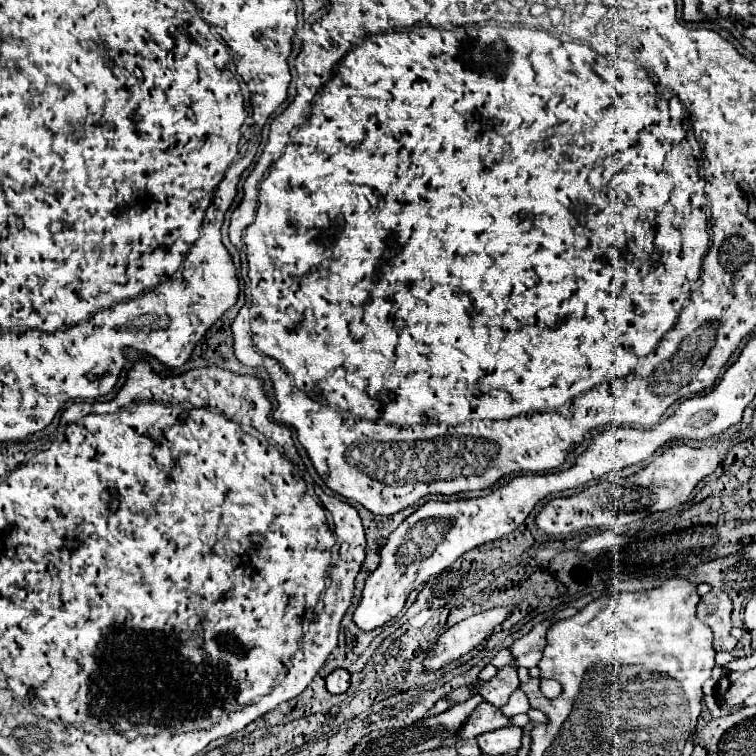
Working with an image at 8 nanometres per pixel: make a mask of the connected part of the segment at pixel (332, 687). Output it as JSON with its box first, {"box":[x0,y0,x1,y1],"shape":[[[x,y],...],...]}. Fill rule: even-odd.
{"box":[325,669,349,693],"shape":[[[337,669],[325,681],[327,681],[329,693],[345,693],[349,687],[349,673],[345,669]]]}

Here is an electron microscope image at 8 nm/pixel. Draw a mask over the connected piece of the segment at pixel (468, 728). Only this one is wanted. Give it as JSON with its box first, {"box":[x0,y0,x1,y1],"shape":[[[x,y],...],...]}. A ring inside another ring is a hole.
{"box":[455,703,509,743],"shape":[[[481,703],[469,717],[467,721],[459,727],[455,739],[457,743],[465,743],[469,739],[475,739],[487,731],[493,731],[493,729],[501,729],[509,725],[509,717],[505,717],[497,707],[489,705],[489,703]]]}

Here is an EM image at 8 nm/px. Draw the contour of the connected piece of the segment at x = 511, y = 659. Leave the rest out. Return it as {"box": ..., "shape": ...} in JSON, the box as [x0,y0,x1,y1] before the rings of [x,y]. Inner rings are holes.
{"box":[491,649,515,669],"shape":[[[501,649],[495,657],[493,657],[493,661],[491,661],[497,669],[503,669],[503,667],[507,667],[507,665],[515,665],[515,655],[509,651],[509,649]]]}

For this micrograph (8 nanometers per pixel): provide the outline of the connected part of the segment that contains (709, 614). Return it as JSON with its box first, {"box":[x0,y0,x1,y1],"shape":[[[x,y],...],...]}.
{"box":[697,589,737,651],"shape":[[[711,589],[707,595],[701,597],[697,607],[697,617],[711,627],[715,639],[715,651],[733,651],[737,639],[731,635],[733,621],[731,621],[731,599],[727,593],[719,589]]]}

